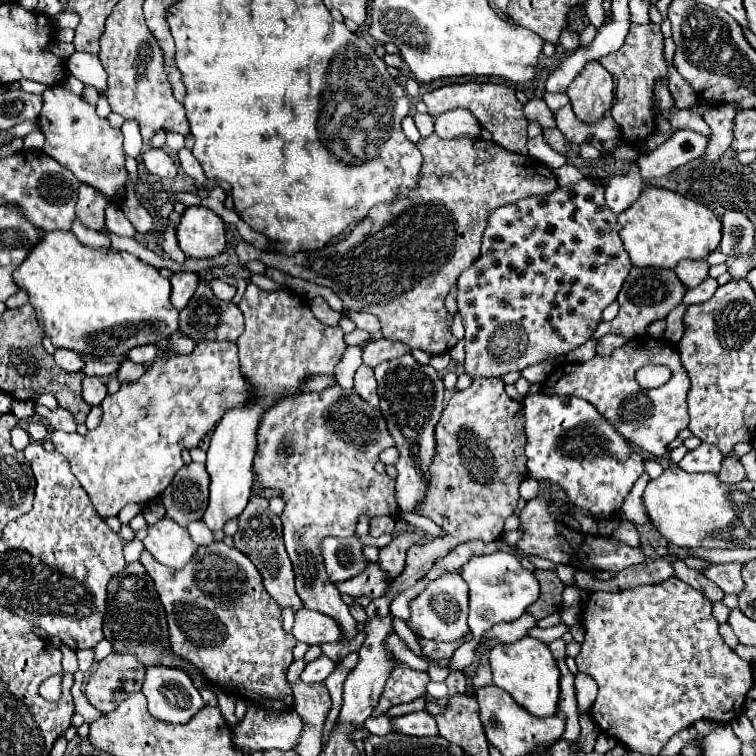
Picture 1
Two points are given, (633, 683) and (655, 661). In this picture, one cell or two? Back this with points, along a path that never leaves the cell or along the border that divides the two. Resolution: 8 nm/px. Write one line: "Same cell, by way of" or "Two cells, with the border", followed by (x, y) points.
Same cell, by way of (644, 675)

